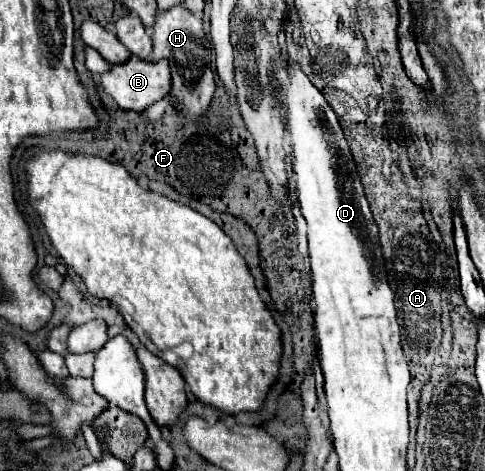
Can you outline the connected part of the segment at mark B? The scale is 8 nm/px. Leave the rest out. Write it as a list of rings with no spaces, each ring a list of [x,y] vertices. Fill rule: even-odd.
[[[131,55],[125,63],[119,65],[111,65],[109,71],[99,75],[99,85],[103,87],[103,91],[115,99],[115,103],[121,109],[129,109],[129,111],[143,111],[145,107],[157,103],[159,99],[169,95],[169,63],[165,63],[165,59],[151,63],[151,61],[143,61],[135,55]]]

